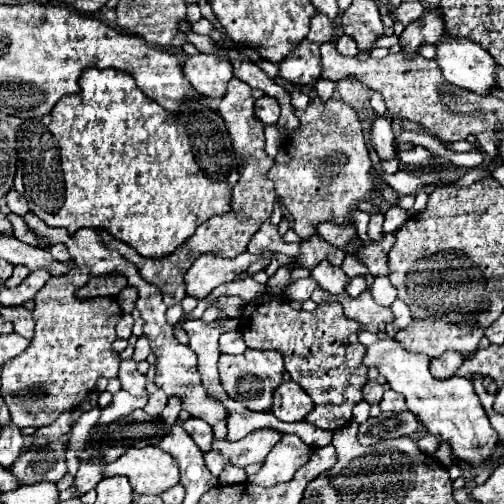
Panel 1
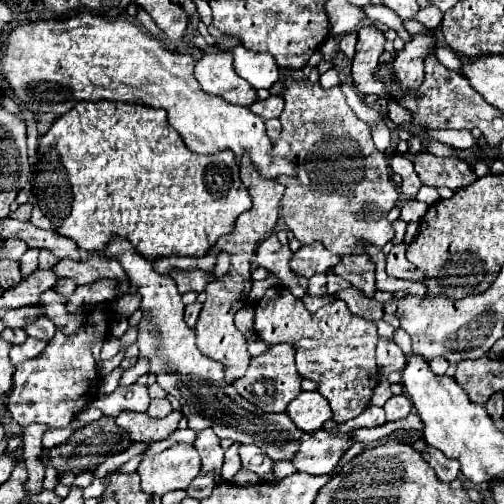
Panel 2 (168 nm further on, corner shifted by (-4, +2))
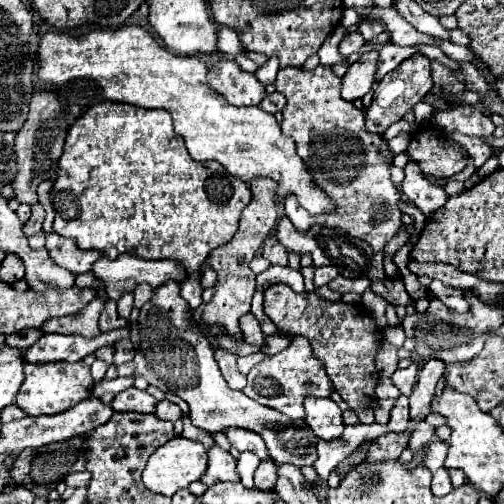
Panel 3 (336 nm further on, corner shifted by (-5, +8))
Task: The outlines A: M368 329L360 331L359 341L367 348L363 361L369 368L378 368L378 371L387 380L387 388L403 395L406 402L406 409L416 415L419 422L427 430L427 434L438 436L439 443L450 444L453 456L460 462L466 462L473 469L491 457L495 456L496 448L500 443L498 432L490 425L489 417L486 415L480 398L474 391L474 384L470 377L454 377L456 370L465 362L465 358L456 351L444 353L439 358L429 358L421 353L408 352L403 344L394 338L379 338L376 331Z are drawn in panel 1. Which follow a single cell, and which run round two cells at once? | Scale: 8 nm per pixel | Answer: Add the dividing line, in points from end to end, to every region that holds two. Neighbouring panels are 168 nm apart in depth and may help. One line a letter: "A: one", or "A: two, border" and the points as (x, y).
A: two, border (430, 358), (428, 368), (435, 377), (453, 377)

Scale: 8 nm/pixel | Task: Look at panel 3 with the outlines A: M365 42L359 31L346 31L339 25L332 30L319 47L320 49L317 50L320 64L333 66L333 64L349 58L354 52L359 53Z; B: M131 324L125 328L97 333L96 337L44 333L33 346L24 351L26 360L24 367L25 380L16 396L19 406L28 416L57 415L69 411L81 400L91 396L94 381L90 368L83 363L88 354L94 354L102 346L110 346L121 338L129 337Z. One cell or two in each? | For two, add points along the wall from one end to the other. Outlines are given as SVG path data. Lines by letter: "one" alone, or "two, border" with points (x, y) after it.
A: two, border (347, 31), (338, 42), (337, 47), (338, 52), (345, 58)
B: two, border (82, 361), (54, 362), (26, 363)

